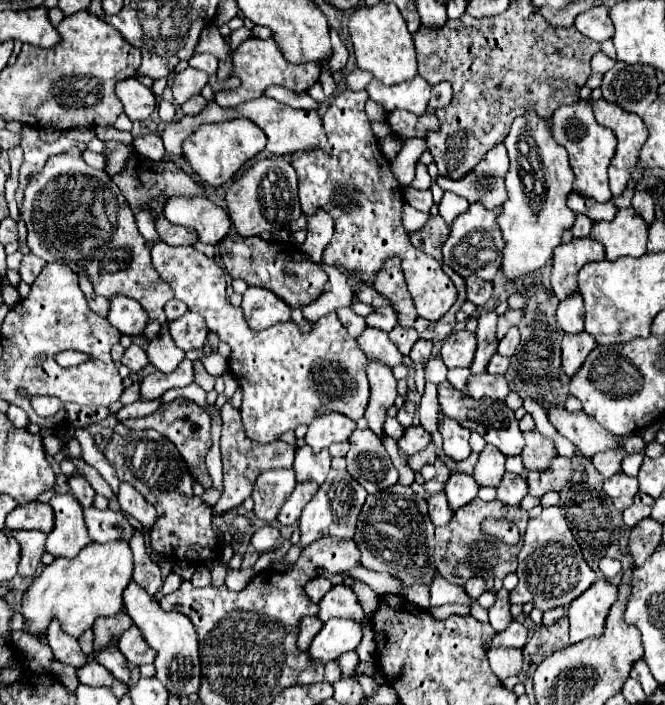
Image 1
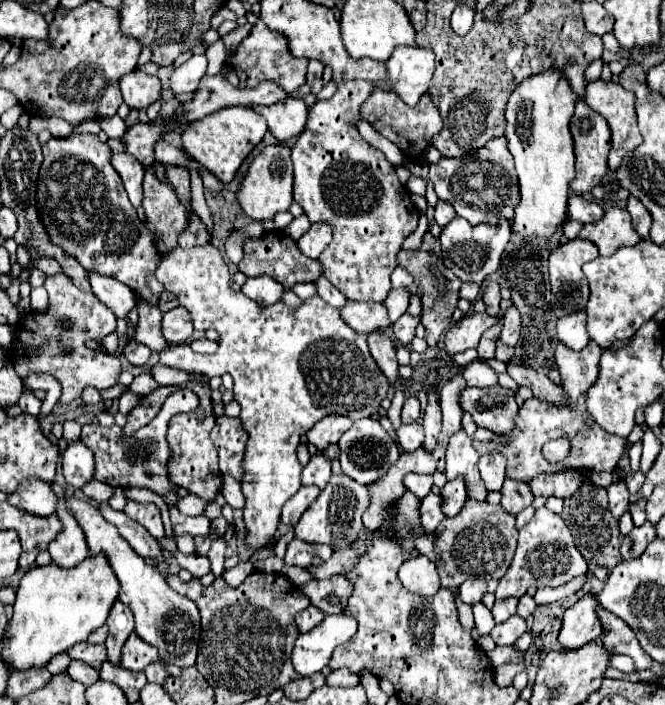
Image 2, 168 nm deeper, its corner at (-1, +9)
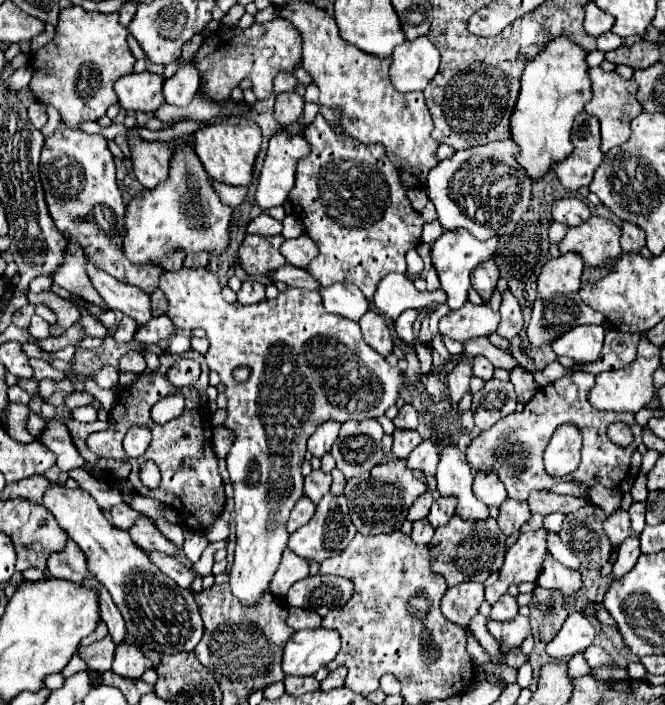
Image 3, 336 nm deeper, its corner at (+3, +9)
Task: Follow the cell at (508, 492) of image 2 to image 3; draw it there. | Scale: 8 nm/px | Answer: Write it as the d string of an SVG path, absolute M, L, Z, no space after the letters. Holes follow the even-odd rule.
M506 499L500 505L498 525L500 525L500 529L502 529L502 533L506 537L510 537L512 533L516 533L528 519L530 519L528 503L520 503L520 501L514 501L514 499Z

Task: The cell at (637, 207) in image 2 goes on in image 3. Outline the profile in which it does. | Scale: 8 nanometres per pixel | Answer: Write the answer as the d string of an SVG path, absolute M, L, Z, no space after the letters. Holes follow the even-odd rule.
M622 223L622 237L620 237L622 253L640 253L646 245L646 235L640 227L632 223Z

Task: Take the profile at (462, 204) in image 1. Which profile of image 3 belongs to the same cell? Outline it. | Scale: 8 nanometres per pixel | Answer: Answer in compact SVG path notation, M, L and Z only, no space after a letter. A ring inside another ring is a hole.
M438 221L426 223L426 225L424 225L424 233L422 233L422 241L432 245L432 243L442 235L442 233L444 233L444 229L442 229L442 225L440 225Z

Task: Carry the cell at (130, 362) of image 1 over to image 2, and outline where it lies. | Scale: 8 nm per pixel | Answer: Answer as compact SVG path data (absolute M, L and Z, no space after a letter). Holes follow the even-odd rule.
M132 341L122 349L122 353L132 365L146 364L152 354L151 350L142 343L132 343Z

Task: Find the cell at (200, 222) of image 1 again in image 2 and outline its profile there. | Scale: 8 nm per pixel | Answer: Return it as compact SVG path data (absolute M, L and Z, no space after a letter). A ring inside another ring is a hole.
M170 167L170 169L166 169L166 179L168 179L172 187L174 187L174 191L176 191L176 195L178 195L178 201L188 209L190 203L192 203L188 169L184 169L184 167Z

